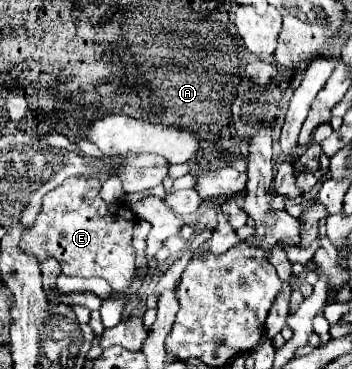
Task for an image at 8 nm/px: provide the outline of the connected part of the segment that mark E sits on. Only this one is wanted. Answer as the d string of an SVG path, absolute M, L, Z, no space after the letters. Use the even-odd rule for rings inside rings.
M68 177L62 187L50 191L42 199L42 209L30 229L20 239L20 249L26 255L34 255L38 261L46 261L54 257L60 265L64 275L78 275L78 277L102 277L106 279L116 293L122 293L132 277L134 277L134 247L132 247L132 227L136 215L132 209L122 203L106 203L100 197L100 179L94 177Z

